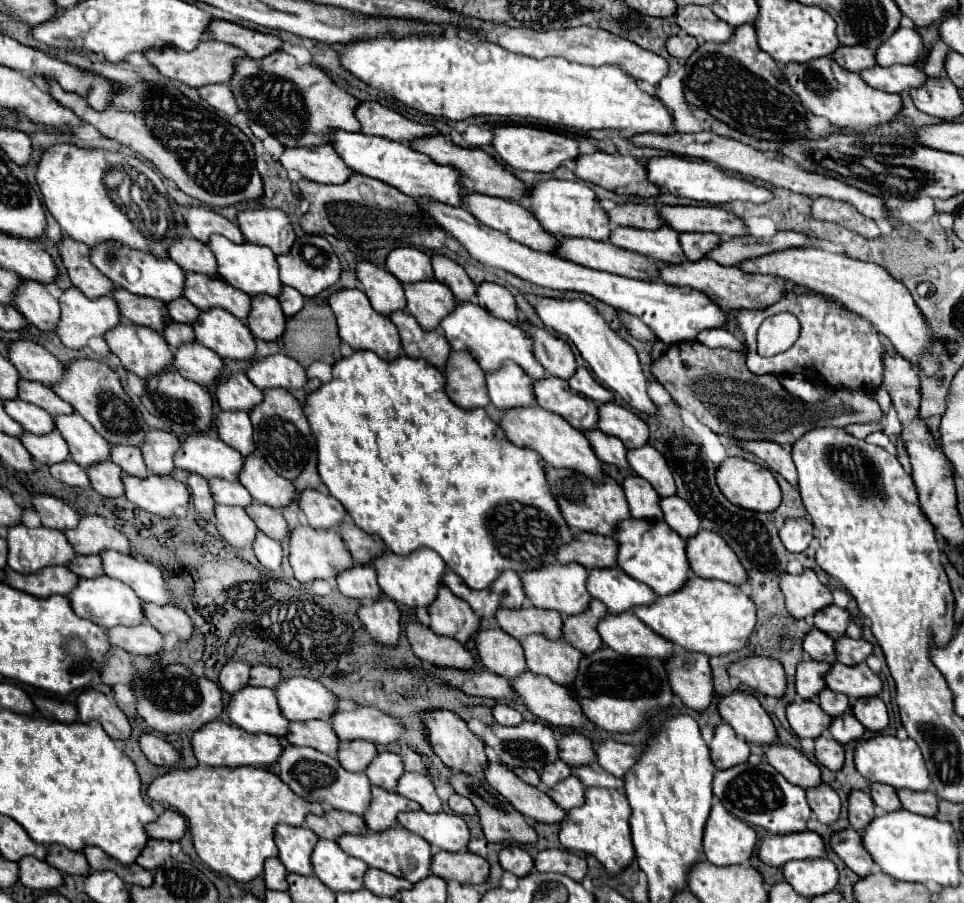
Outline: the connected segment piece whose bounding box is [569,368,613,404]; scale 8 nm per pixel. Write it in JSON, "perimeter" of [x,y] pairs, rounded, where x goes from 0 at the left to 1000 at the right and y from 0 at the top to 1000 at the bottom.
{"perimeter":[[[599,408],[596,416],[590,421],[590,427],[603,436],[607,436],[609,441],[617,443],[619,447],[630,447],[630,445],[636,445],[636,436],[626,430],[609,408]]]}

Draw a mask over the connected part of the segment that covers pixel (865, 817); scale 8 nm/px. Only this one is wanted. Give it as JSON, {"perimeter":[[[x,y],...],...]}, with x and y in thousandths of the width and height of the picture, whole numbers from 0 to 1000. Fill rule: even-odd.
{"perimeter":[[[887,875],[881,882],[881,910],[887,919],[895,919],[904,906],[908,906],[908,890],[904,888],[904,882],[899,877]]]}

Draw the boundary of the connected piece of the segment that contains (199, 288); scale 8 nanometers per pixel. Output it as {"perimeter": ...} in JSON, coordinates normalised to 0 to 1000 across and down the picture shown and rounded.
{"perimeter":[[[202,301],[194,303],[192,330],[196,330],[196,334],[209,346],[231,341],[252,357],[256,357],[256,346],[260,343],[260,328],[244,321],[242,317],[235,317],[235,312],[231,312],[229,308],[217,308]]]}

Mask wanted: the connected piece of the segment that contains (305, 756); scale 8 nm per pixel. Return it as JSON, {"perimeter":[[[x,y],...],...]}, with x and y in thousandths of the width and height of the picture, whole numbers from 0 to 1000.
{"perimeter":[[[296,826],[291,839],[291,864],[314,886],[318,888],[331,888],[333,893],[341,893],[345,897],[372,901],[377,904],[381,899],[381,893],[385,888],[385,866],[379,857],[360,855],[350,839],[343,839],[327,828],[308,828],[308,826]]]}

